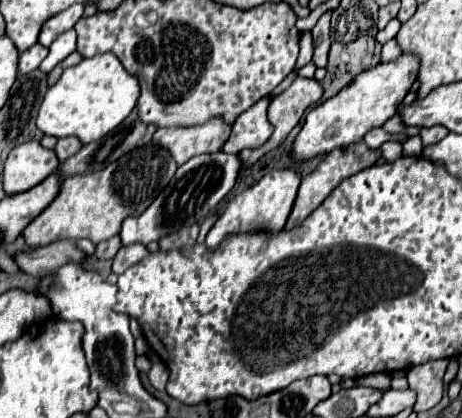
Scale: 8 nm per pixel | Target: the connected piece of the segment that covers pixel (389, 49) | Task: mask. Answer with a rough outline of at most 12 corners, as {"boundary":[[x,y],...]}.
{"boundary":[[390,39],[382,47],[382,61],[392,61],[402,51],[396,39]]}

